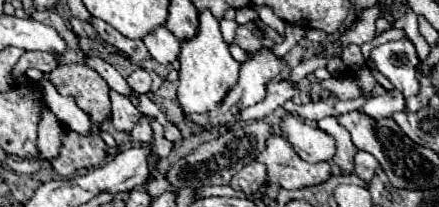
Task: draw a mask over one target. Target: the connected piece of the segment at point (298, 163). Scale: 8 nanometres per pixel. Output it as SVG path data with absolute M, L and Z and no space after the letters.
M271 135L267 147L257 157L259 163L267 167L271 183L283 189L301 189L309 185L319 185L331 177L329 163L307 163L281 135Z

